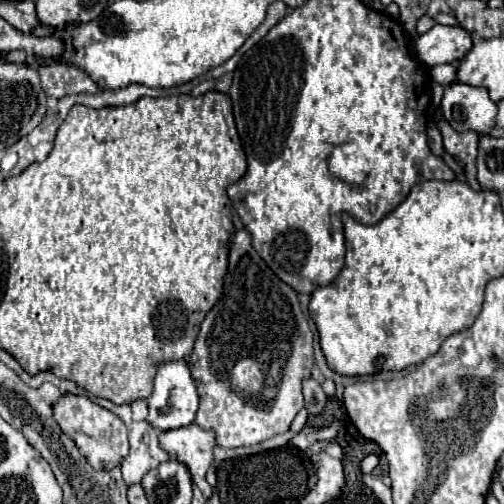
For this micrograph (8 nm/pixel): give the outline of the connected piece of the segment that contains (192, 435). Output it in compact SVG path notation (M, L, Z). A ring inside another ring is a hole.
M191 423L187 427L163 431L159 435L159 445L189 469L193 483L201 489L203 497L209 499L213 495L213 487L205 481L205 473L213 463L213 431L203 431L197 423Z

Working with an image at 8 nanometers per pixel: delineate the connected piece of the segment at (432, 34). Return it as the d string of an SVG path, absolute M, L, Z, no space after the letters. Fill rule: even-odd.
M435 25L415 43L417 57L429 67L461 61L471 47L473 47L473 33L461 25L455 27Z

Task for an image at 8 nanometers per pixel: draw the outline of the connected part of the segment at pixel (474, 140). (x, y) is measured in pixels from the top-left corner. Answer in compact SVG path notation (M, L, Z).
M443 117L439 119L439 129L443 135L443 147L449 155L464 167L464 175L469 185L479 191L481 185L477 181L477 145L479 145L479 133L477 131L455 131Z

